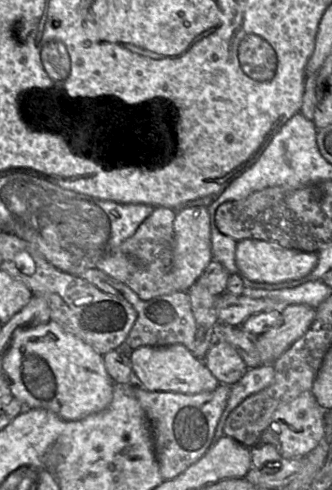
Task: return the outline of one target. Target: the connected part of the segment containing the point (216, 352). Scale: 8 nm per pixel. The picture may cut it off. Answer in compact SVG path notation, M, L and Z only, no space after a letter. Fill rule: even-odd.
M224 341L213 342L203 362L220 383L229 386L238 382L249 369L235 348Z

